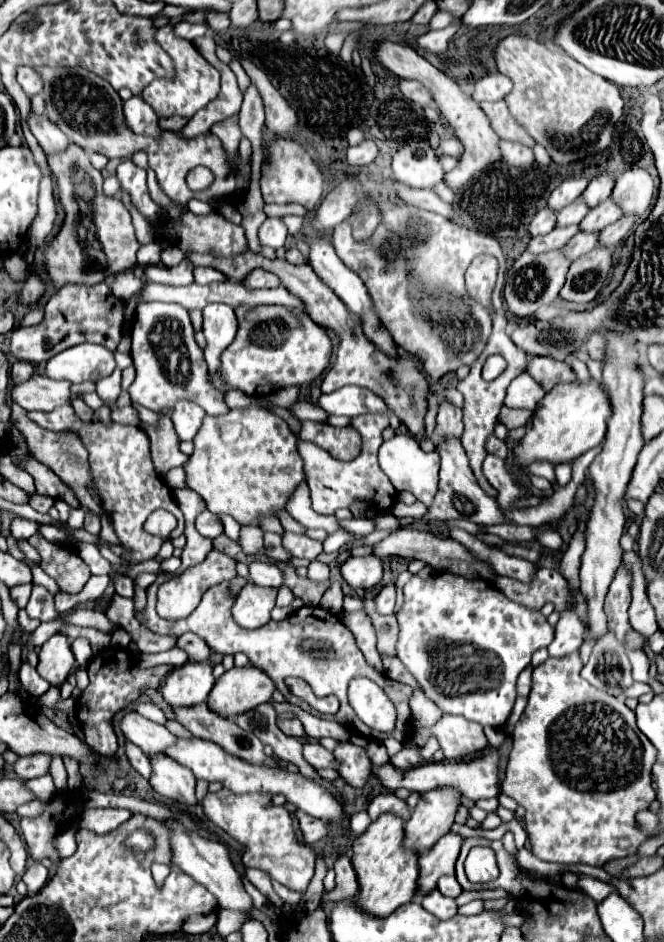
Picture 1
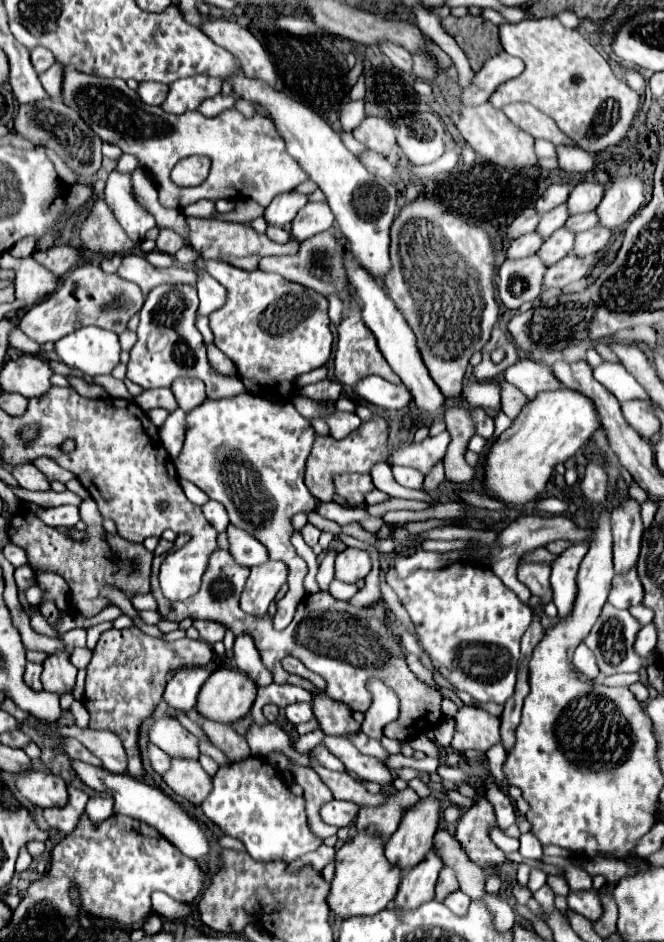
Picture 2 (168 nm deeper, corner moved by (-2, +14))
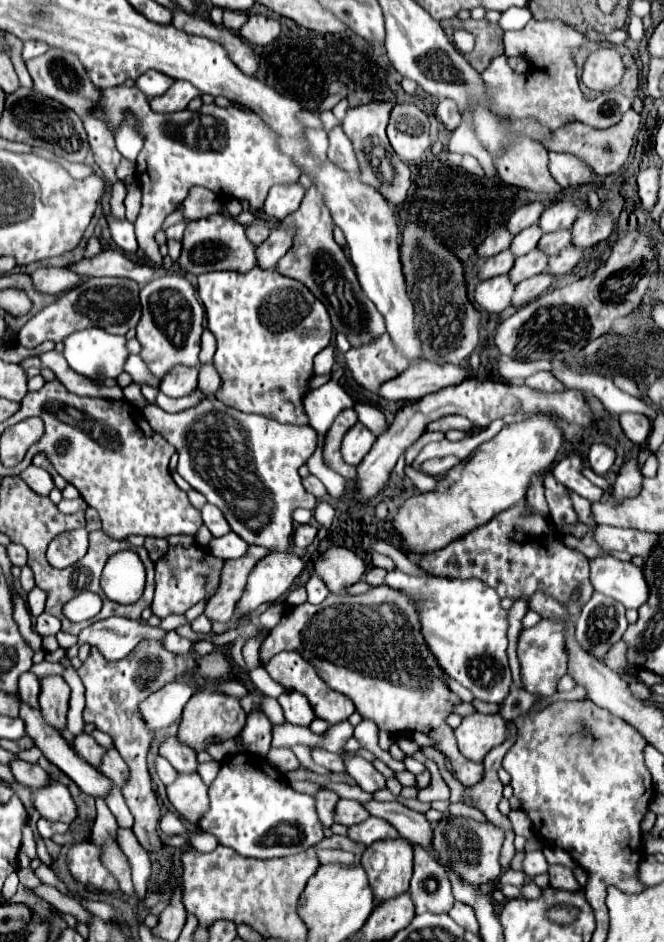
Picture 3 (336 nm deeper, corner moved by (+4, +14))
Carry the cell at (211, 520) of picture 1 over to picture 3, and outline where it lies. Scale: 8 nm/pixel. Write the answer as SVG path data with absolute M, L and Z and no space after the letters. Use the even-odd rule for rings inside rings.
M206 504L204 510L202 510L202 516L204 516L204 522L206 522L206 526L210 528L212 536L224 536L226 532L230 532L230 526L226 524L224 514L222 514L216 506Z

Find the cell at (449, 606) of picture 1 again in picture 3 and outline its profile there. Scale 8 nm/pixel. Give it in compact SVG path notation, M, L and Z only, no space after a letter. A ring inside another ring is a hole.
M392 570L386 576L386 584L406 592L416 600L420 612L422 634L438 658L444 672L468 688L474 698L484 702L502 702L512 686L508 666L508 612L500 608L500 598L494 588L482 580L454 580L454 578L416 578L400 570Z

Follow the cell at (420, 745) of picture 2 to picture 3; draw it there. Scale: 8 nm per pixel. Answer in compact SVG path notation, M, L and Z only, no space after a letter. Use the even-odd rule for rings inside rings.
M430 759L426 760L425 766L431 776L433 776L433 779L426 788L418 791L417 799L425 803L449 800L449 788L444 782L440 771L438 770L438 766Z

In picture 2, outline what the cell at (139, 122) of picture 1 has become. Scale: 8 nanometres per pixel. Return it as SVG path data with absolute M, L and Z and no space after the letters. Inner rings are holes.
M142 82L138 86L138 96L142 98L144 104L150 104L150 106L160 106L164 102L164 98L166 98L166 92L168 92L166 84Z

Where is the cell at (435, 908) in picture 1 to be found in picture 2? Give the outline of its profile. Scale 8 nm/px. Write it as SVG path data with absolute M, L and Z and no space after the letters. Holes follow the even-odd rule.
M456 890L456 892L452 892L452 896L446 896L446 898L444 898L444 904L446 904L454 914L462 916L462 914L466 914L466 910L468 910L470 898L468 898L464 892Z

